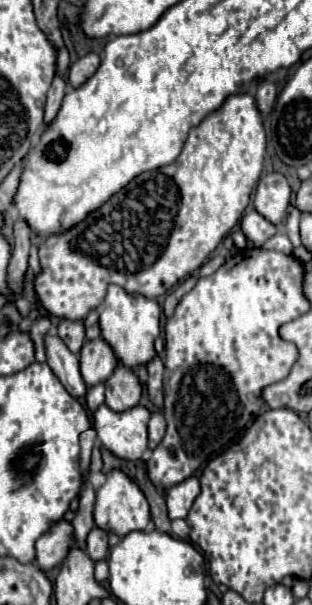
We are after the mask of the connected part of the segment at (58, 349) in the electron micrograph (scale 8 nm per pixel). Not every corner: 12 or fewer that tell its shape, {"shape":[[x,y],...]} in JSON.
{"shape":[[46,335],[48,365],[74,399],[86,397],[78,357]]}

